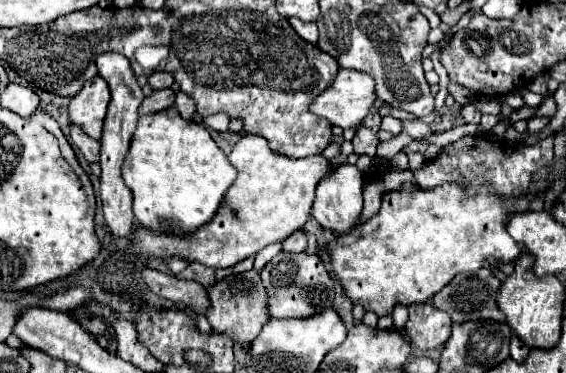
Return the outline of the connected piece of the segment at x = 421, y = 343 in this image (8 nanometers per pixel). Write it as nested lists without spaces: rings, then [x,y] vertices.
[[[413,304],[409,306],[405,336],[419,350],[435,350],[449,340],[451,326],[449,314],[437,310],[433,304]]]

